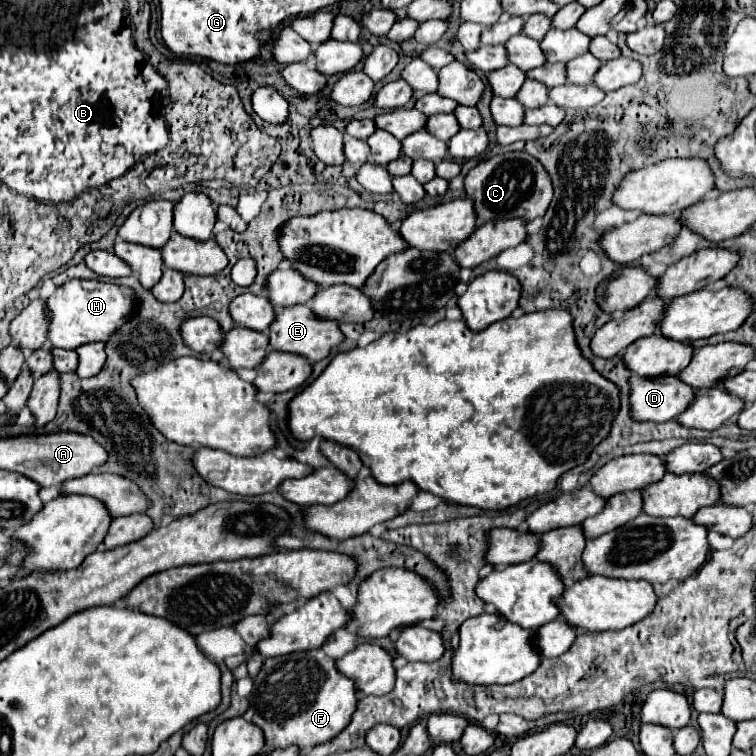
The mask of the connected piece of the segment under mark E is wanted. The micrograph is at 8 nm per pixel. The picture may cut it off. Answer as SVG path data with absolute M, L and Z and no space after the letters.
M299 304L299 306L287 306L283 310L277 310L277 320L271 324L271 332L269 332L269 344L275 350L283 350L283 352L295 352L305 356L309 362L319 362L325 356L329 356L331 348L339 346L345 340L341 328L337 322L331 320L323 320L317 318L315 314L311 314L311 308L307 304Z

